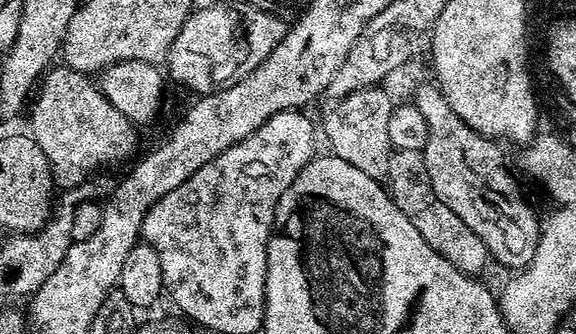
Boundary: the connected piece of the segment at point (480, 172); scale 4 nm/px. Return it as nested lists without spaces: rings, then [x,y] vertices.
[[[435,84],[422,86],[414,97],[414,104],[422,111],[428,127],[428,142],[422,152],[426,169],[430,171],[434,195],[438,195],[438,199],[442,199],[442,203],[446,203],[446,207],[450,207],[450,211],[454,211],[454,215],[458,215],[458,219],[462,219],[462,223],[466,223],[466,227],[470,227],[470,231],[482,239],[482,243],[486,243],[489,258],[493,262],[501,261],[514,269],[512,271],[523,270],[534,259],[534,251],[540,243],[542,221],[536,218],[531,203],[524,198],[515,175],[504,166],[504,153],[499,149],[501,146],[493,138],[474,131],[458,115],[454,115]]]

